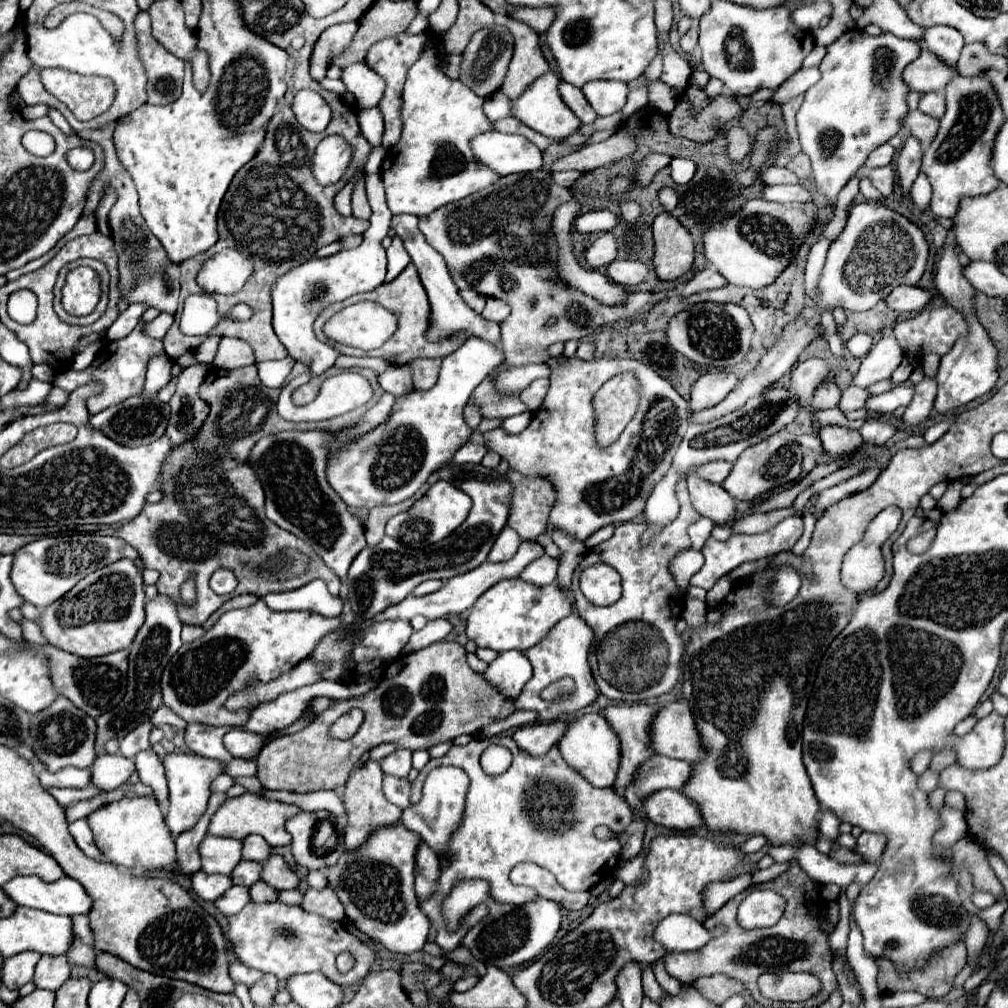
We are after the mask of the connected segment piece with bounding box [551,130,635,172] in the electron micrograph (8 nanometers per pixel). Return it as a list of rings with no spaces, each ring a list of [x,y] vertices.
[[[625,130],[613,134],[611,138],[597,142],[597,144],[589,144],[583,146],[575,152],[571,152],[569,156],[563,156],[559,160],[555,160],[551,164],[551,172],[561,172],[561,170],[593,170],[599,166],[605,166],[609,162],[621,160],[623,156],[631,154],[635,150],[635,140],[633,136],[629,136]]]

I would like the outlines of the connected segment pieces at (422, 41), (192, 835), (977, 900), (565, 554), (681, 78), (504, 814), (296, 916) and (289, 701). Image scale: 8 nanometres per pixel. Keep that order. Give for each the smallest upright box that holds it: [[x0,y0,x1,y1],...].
[[365,32,431,148],[175,794,227,876],[971,890,997,908],[553,534,587,590],[659,44,692,94],[411,736,633,952],[225,902,377,986],[243,680,377,734]]

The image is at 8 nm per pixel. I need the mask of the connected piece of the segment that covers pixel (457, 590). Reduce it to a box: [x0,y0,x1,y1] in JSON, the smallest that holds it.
[377,542,545,620]

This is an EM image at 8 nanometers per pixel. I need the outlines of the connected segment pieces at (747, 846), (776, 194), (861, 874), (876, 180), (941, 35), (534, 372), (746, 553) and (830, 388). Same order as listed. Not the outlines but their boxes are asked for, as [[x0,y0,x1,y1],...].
[[741,834,767,854],[761,184,811,202],[769,844,877,886],[867,166,895,198],[923,26,963,66],[497,364,551,394],[691,518,803,590],[813,380,841,408]]

